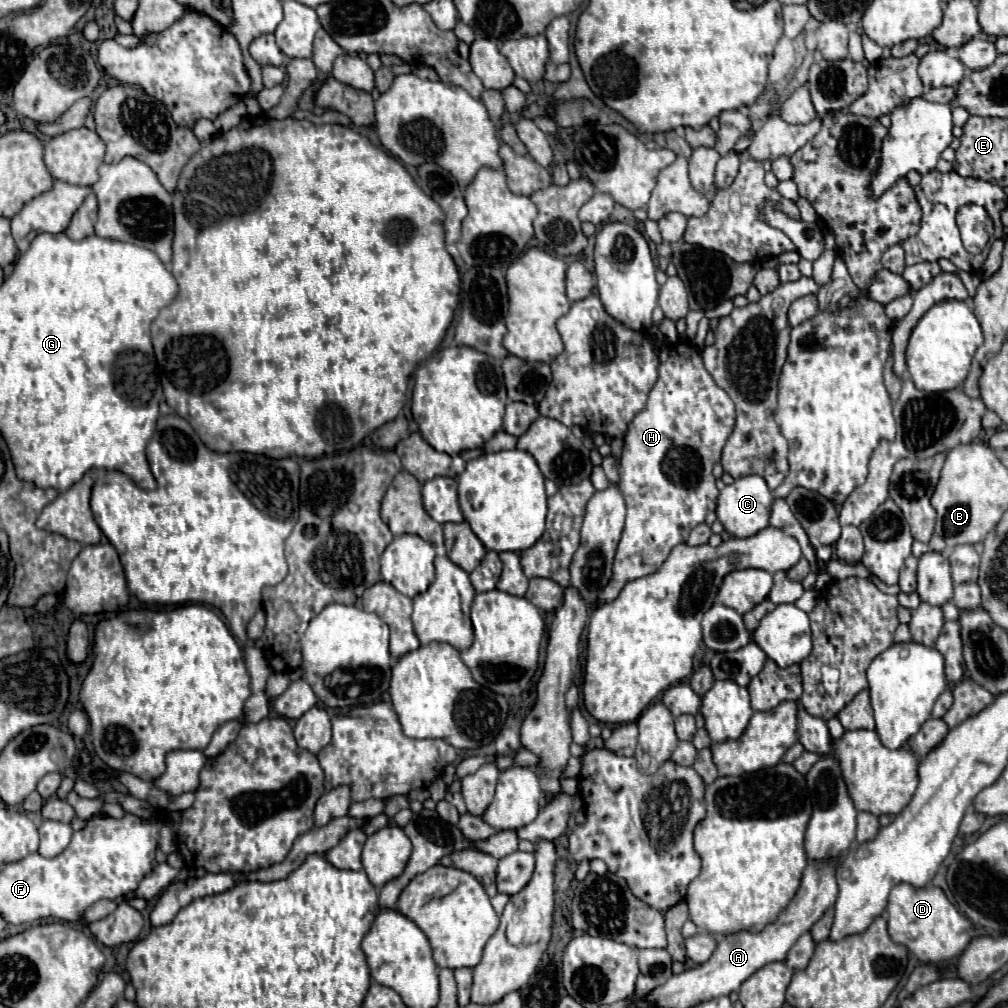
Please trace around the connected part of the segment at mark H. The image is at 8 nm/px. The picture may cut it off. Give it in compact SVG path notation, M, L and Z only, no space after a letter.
M684 342L676 344L670 350L668 360L662 362L658 368L658 380L648 394L644 410L640 410L634 416L624 436L624 450L618 470L620 470L620 488L624 492L628 514L616 550L612 578L596 598L596 606L604 602L612 602L628 582L658 572L664 560L668 558L670 550L678 544L684 544L690 530L696 528L696 524L704 522L708 510L716 508L714 500L718 496L718 488L716 488L716 478L712 476L712 466L720 460L720 452L732 430L734 430L734 404L730 396L714 384L696 348Z

